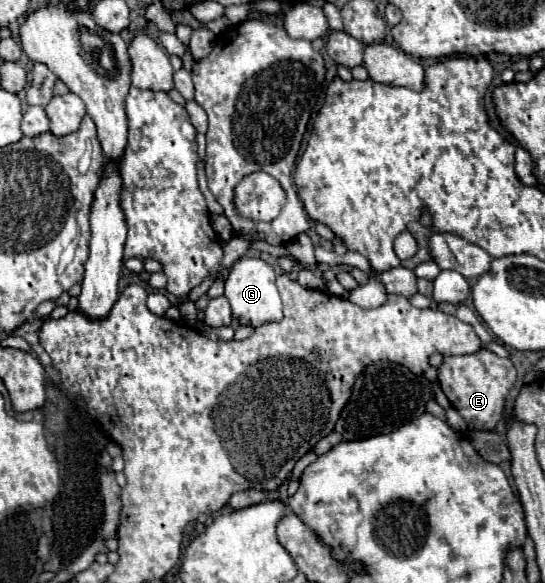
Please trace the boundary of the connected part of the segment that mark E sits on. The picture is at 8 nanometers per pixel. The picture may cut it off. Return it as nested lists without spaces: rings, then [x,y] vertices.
[[[480,349],[476,353],[460,357],[444,355],[442,365],[438,367],[438,381],[452,407],[472,429],[490,431],[502,419],[506,395],[516,381],[516,367],[510,359],[498,357],[488,349]]]

